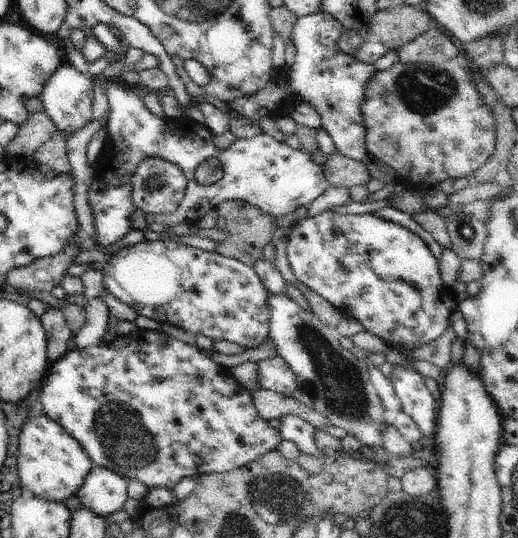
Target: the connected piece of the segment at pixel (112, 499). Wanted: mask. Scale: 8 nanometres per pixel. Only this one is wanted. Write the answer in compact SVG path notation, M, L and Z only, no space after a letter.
M94 465L76 496L80 499L80 506L107 518L122 509L129 498L127 489L128 482L124 477L111 469Z

